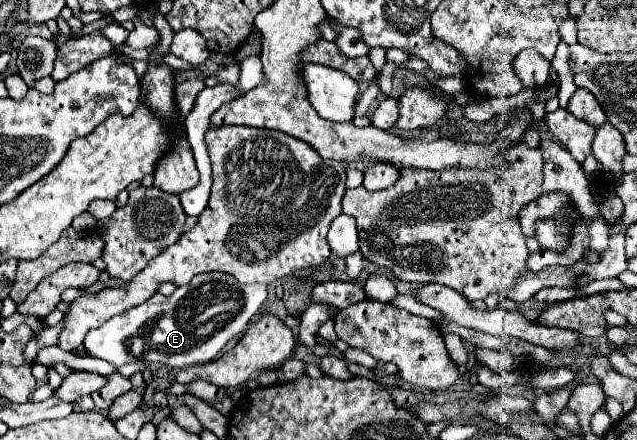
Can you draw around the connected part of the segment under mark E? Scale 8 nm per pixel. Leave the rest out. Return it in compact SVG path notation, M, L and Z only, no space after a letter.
M203 272L189 284L177 286L171 296L153 294L139 306L109 318L99 328L87 332L85 354L123 366L137 360L161 362L171 368L189 368L217 358L223 346L239 336L267 298L265 284L239 284L231 274Z

